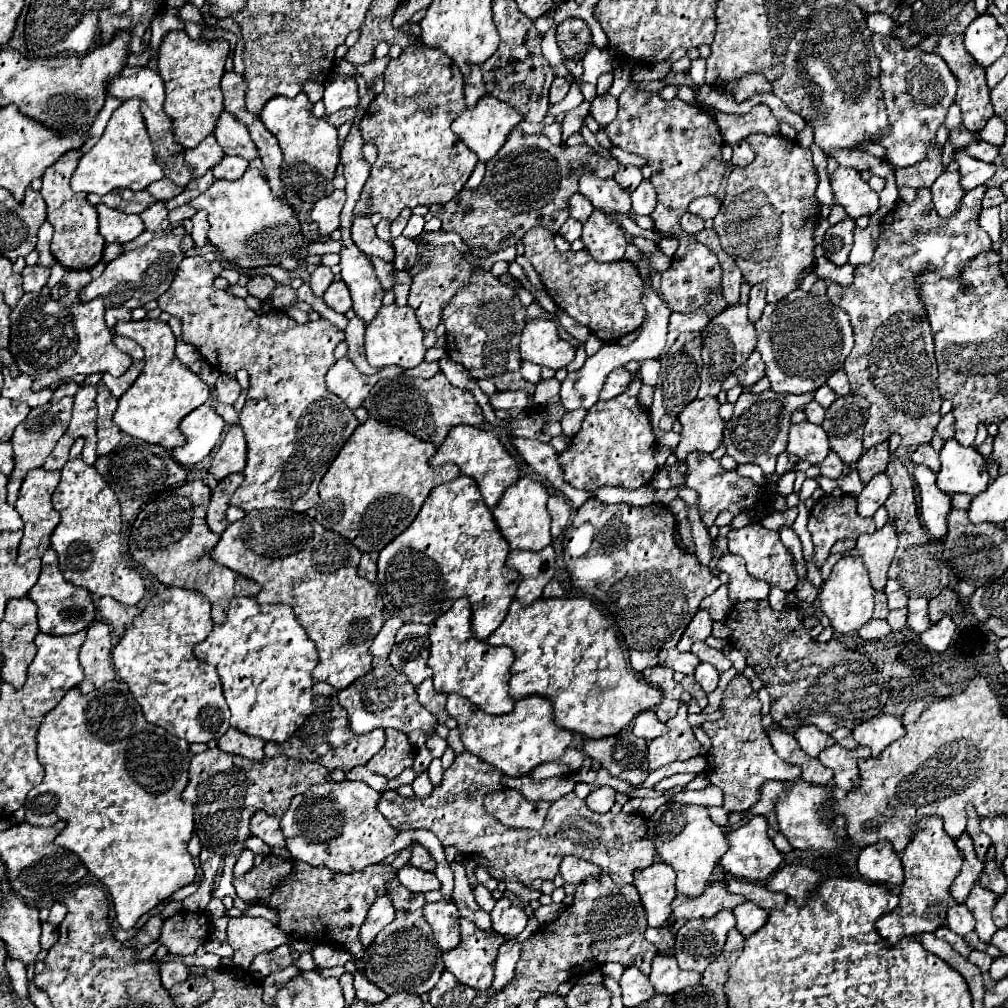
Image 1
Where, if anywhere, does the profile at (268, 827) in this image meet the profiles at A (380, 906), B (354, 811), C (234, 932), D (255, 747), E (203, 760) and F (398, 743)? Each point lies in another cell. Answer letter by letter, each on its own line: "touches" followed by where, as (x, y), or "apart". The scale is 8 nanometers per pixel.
A: apart
B: touches (282, 832)
C: apart
D: apart
E: touches (261, 810)
F: apart

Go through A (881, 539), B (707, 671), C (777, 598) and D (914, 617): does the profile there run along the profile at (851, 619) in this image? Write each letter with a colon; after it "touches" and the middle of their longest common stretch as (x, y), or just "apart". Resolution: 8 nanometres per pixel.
A: touches (865, 568)
B: apart
C: apart
D: apart

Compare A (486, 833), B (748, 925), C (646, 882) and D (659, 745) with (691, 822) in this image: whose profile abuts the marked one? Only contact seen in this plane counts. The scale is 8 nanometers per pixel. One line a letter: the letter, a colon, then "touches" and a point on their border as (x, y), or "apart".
A: touches (650, 840)
B: apart
C: touches (672, 869)
D: apart

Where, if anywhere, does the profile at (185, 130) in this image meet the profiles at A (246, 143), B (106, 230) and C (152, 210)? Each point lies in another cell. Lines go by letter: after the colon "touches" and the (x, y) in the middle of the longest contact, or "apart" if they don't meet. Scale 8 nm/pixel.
A: touches (216, 120)
B: apart
C: apart

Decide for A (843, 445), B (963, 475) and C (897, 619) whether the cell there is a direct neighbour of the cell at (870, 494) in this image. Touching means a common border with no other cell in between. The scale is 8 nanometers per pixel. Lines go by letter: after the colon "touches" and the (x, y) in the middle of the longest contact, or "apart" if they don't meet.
A: apart
B: apart
C: apart

